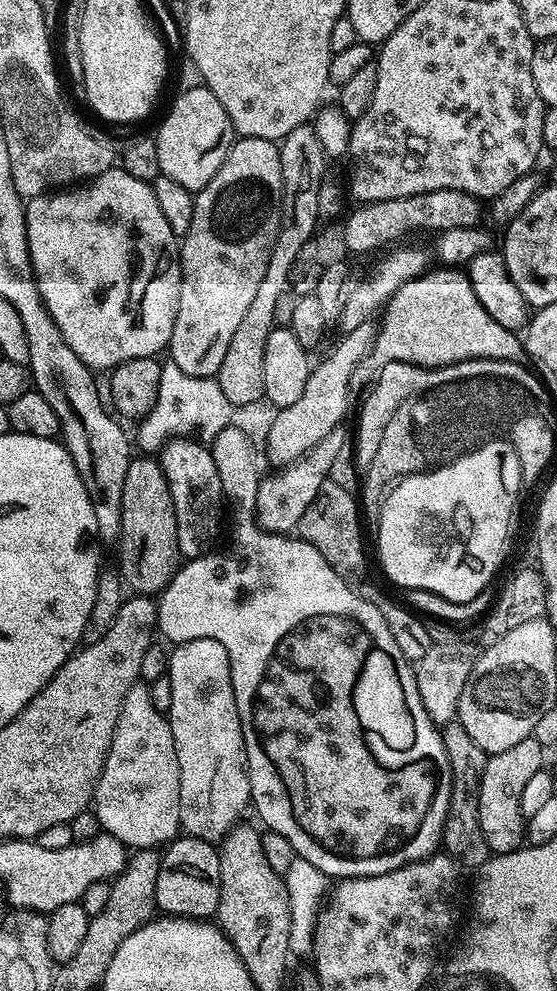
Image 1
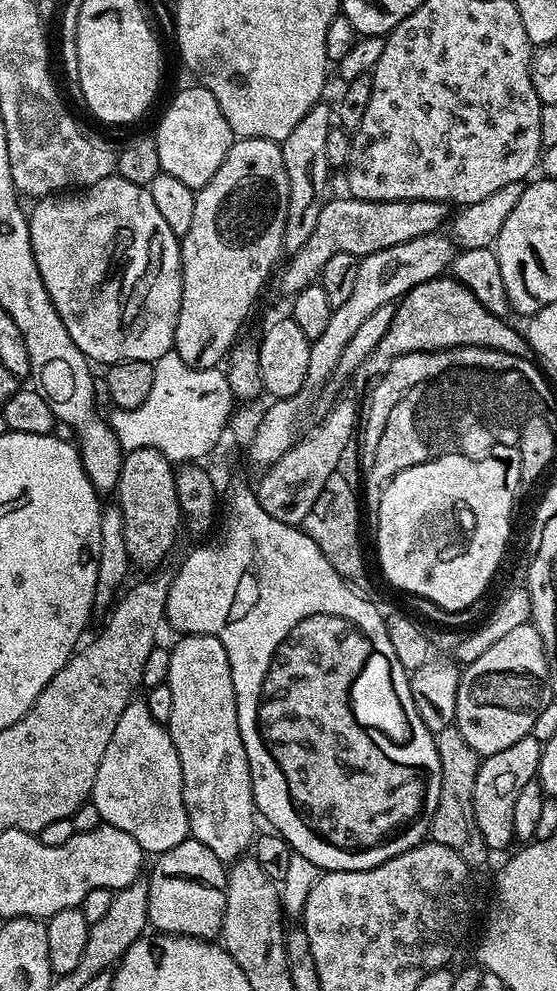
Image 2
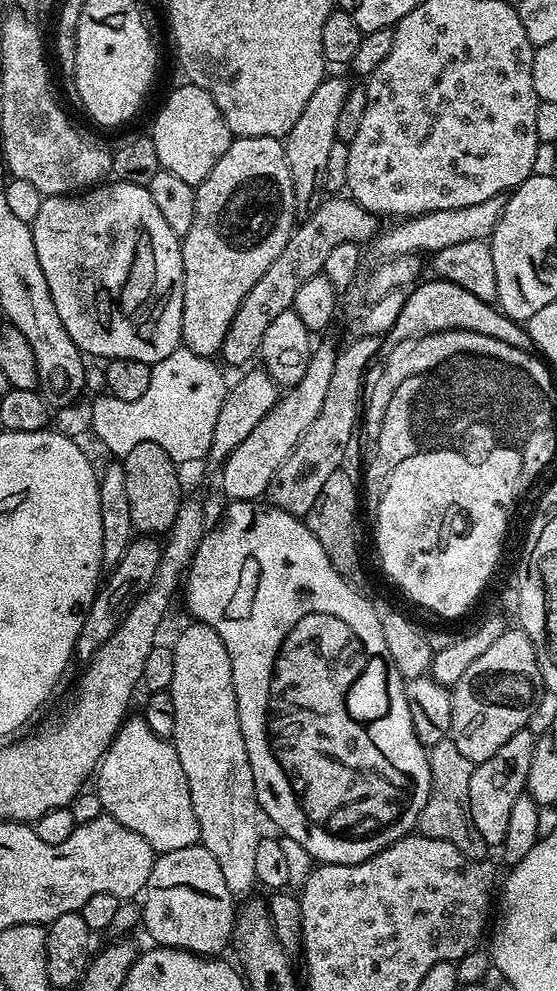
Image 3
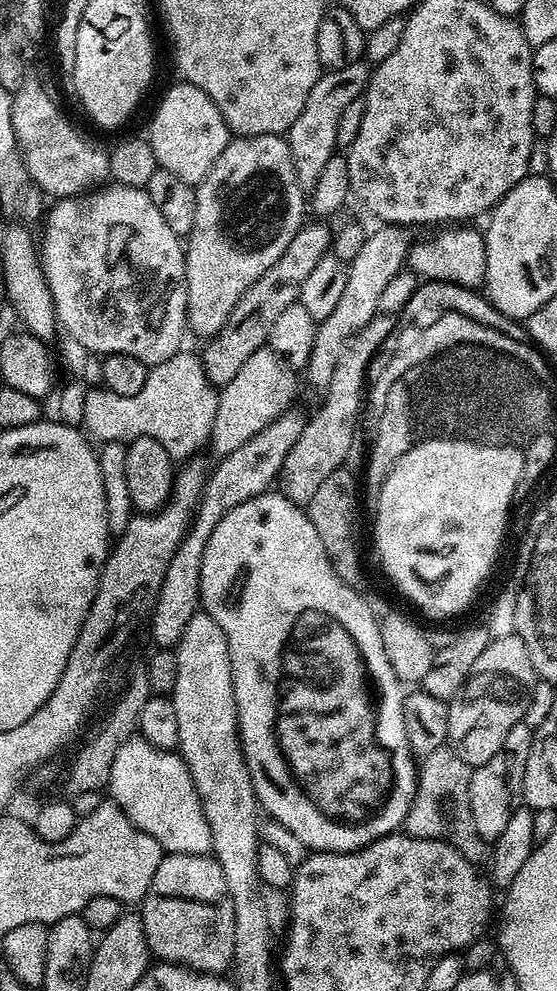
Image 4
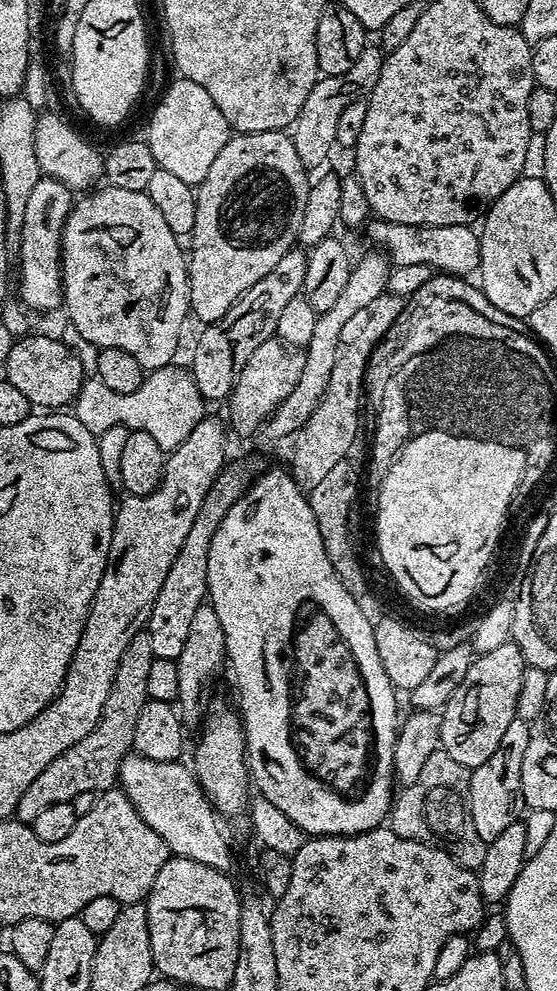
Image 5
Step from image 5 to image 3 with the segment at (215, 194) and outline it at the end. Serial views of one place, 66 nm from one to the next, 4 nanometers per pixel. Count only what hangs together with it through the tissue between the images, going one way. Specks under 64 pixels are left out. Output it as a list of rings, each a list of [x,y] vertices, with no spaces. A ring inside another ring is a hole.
[[[242,136],[233,139],[231,146],[218,158],[214,170],[210,170],[208,177],[196,188],[196,209],[194,210],[194,226],[182,238],[180,253],[182,254],[182,266],[184,267],[184,305],[182,306],[182,334],[180,335],[183,347],[190,349],[196,355],[215,357],[219,353],[222,342],[226,338],[226,330],[230,330],[230,322],[234,322],[234,314],[238,314],[238,306],[250,294],[254,282],[270,270],[270,262],[282,254],[282,246],[292,236],[292,230],[298,224],[296,214],[296,199],[294,198],[294,182],[290,178],[290,166],[286,162],[284,145],[275,136]]]

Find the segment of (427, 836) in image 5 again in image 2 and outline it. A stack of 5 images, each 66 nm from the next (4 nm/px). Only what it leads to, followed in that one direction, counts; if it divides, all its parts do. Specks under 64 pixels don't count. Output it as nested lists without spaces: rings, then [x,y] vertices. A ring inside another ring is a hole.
[[[454,726],[435,733],[435,737],[436,749],[443,758],[444,769],[442,770],[442,790],[438,794],[438,810],[434,810],[430,829],[430,840],[433,844],[450,846],[450,850],[454,850],[454,854],[458,854],[458,858],[462,858],[462,862],[466,862],[469,868],[479,870],[490,859],[486,842],[482,842],[482,830],[478,830],[478,822],[474,822],[474,778],[478,778],[480,760],[474,755],[472,747],[467,745],[466,738],[462,738],[462,734]]]

